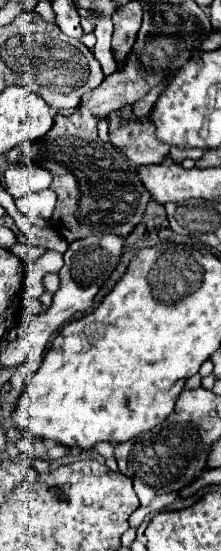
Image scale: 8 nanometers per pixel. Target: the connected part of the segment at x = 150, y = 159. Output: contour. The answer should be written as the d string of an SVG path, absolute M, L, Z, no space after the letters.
M131 106L111 114L109 132L113 146L119 148L135 166L161 164L169 156L169 146L155 138L153 124L149 120L137 122L131 114Z

